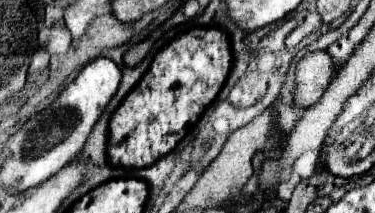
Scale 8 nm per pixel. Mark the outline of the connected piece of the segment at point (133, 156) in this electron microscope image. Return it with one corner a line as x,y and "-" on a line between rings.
192,28
180,38
172,40
166,48
162,48
148,72
140,78
140,82
128,92
124,102
118,106
118,110
112,114
108,124
108,164
110,166
122,166
122,168
148,168
152,166
160,156
166,156
174,150
174,146
180,142
180,138
198,122
204,108
216,98
220,92
232,64
232,52
228,48
226,34
218,28

